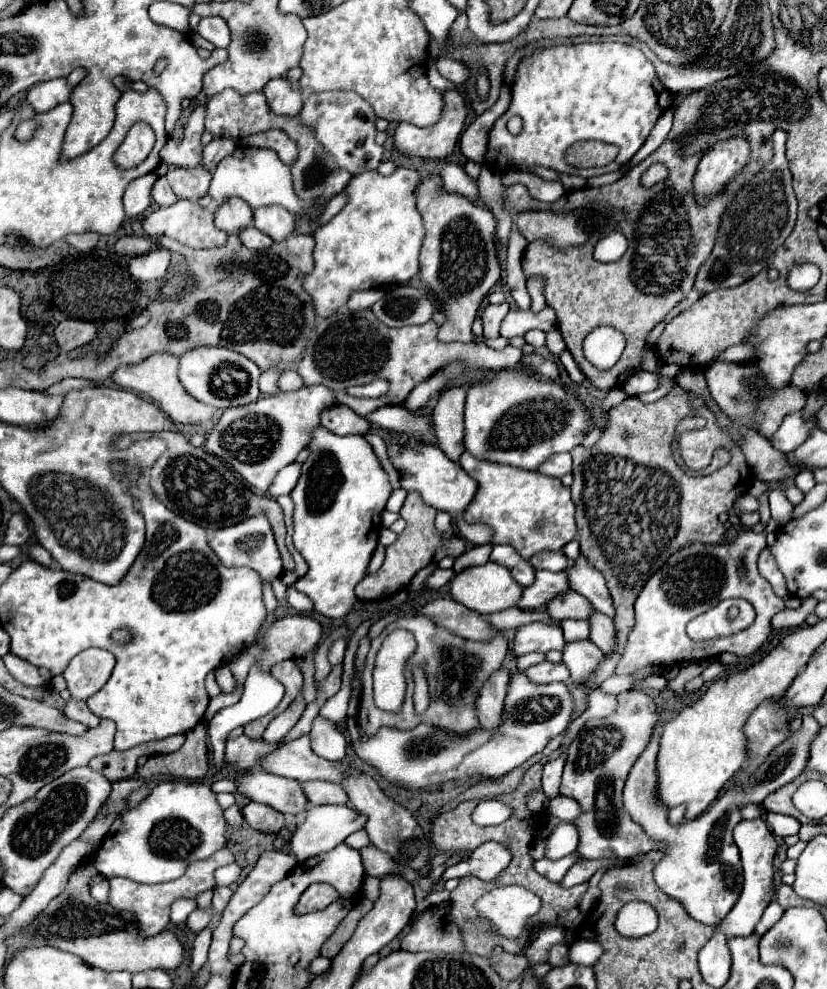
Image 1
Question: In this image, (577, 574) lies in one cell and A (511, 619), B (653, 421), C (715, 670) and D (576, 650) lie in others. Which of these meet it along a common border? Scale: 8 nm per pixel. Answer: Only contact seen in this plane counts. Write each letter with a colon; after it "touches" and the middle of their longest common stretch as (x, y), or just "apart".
A: apart
B: touches (604, 580)
C: apart
D: apart

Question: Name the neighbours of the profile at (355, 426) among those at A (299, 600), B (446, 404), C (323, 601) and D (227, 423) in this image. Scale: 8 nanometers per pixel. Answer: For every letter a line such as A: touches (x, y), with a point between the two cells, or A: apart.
A: apart
B: apart
C: touches (339, 434)
D: touches (322, 411)

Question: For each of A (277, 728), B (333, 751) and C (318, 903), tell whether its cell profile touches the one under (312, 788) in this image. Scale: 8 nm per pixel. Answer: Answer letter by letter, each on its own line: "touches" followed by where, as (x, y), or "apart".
A: apart
B: apart
C: apart

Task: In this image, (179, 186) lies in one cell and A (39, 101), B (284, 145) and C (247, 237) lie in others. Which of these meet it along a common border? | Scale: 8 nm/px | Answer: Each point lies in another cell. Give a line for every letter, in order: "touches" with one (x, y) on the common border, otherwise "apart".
A: apart
B: apart
C: apart

